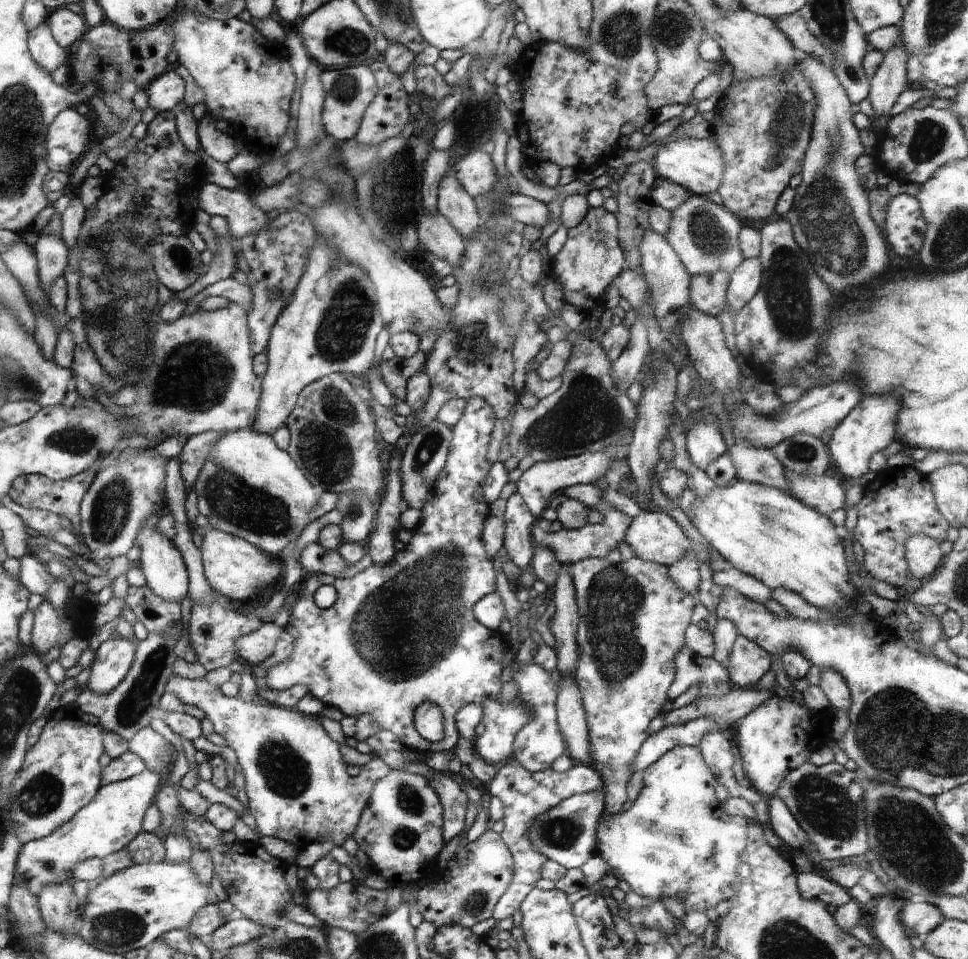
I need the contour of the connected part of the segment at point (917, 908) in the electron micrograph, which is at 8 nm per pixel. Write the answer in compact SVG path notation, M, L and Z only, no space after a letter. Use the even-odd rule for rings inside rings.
M906 901L901 912L904 928L909 935L925 937L931 930L944 922L944 915L931 902L913 903Z

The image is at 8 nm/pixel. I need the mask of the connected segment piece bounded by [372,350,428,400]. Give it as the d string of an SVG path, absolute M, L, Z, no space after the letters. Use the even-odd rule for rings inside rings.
M419 350L409 359L400 358L398 355L388 361L381 359L377 362L377 366L372 368L382 375L383 381L390 392L396 398L404 400L407 395L408 381L416 372L424 370L427 357L428 355Z

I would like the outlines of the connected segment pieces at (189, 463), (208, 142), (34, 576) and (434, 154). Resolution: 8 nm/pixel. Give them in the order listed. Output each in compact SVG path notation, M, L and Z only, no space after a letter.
M208 431L186 438L187 441L184 443L178 458L179 469L187 492L195 485L210 449L222 434L224 433Z
M208 115L203 117L198 122L197 135L203 152L206 152L210 158L226 164L237 156L240 150L235 137L230 137L216 129L213 121L213 118Z
M32 552L23 556L20 563L19 582L22 583L32 594L40 594L40 596L45 598L50 585L55 581L54 576L49 573L47 565Z
M431 148L423 166L422 177L422 198L424 210L431 213L437 212L437 194L443 179L442 176L448 170L448 162L450 162L449 151L439 151Z

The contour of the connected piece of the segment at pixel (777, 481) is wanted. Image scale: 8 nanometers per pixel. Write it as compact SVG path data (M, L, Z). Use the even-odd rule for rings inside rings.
M734 444L727 451L738 480L776 487L790 494L784 468L772 449Z

